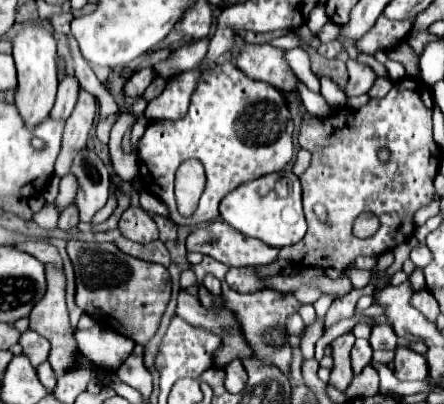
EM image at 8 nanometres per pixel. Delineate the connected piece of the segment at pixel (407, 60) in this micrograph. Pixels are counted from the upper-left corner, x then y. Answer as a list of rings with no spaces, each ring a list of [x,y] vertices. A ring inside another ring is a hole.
[[[401,42],[397,48],[389,50],[389,52],[387,52],[387,56],[389,56],[391,60],[401,62],[401,64],[405,66],[405,70],[407,70],[407,76],[417,78],[417,76],[421,74],[421,72],[419,72],[419,68],[415,66],[415,54],[413,54],[413,50],[407,46],[407,42]]]

